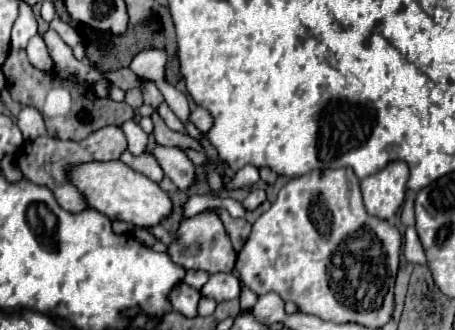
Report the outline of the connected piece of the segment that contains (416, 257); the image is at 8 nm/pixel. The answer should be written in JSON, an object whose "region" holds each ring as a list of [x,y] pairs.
{"region":[[[412,226],[406,228],[406,234],[404,234],[404,256],[412,264],[426,264],[428,262],[424,258],[424,248],[422,248],[422,244],[418,240],[418,234],[416,234],[416,230]]]}

